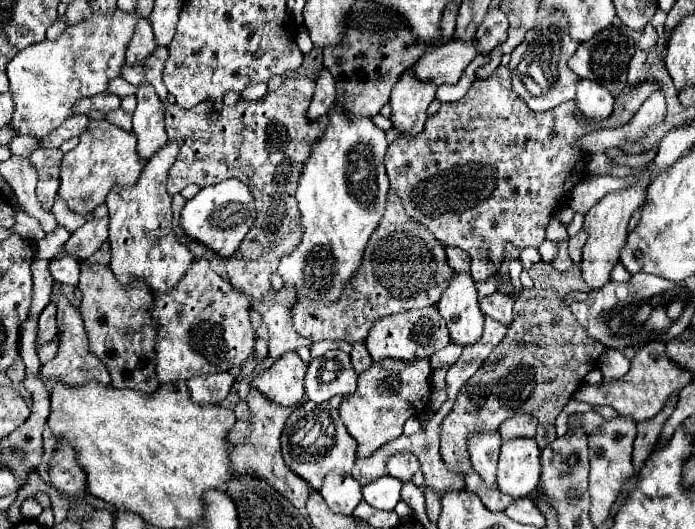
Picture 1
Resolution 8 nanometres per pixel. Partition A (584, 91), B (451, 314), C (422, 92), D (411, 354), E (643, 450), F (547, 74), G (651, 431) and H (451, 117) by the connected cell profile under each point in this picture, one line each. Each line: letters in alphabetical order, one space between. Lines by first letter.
A
B
C
D
E G
F
H

